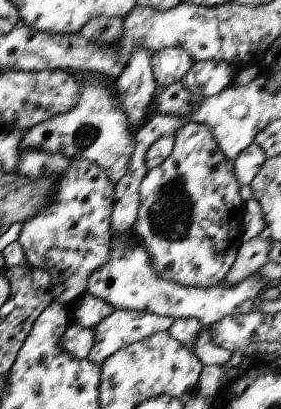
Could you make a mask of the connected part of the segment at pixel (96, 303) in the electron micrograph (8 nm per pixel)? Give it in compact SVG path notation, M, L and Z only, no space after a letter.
M87 291L65 306L71 323L91 329L95 328L103 318L107 318L115 311L111 304L107 304L101 298L93 297Z

